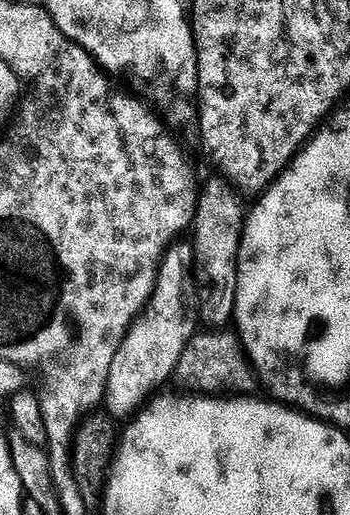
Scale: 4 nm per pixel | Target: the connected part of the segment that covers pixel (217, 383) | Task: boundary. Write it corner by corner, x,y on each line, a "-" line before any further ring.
199,331
195,338
185,347
185,351
179,360
177,370
178,380
183,380
188,385
188,390
198,391
203,395
251,395
256,392
255,388
260,388
261,382
255,372
254,365
247,357
247,350
244,349
242,341
231,331

